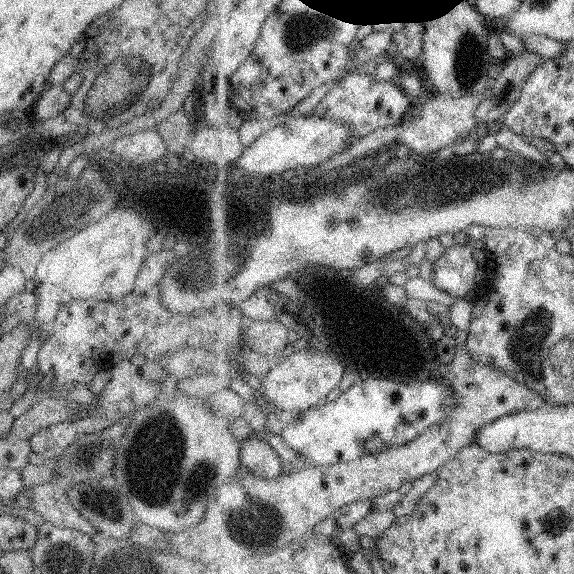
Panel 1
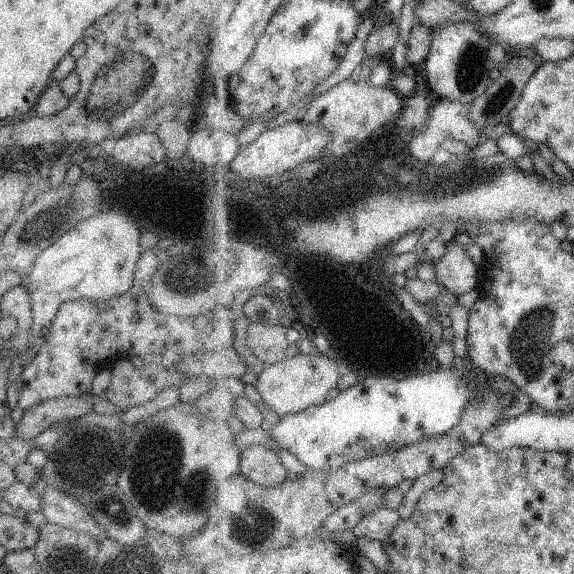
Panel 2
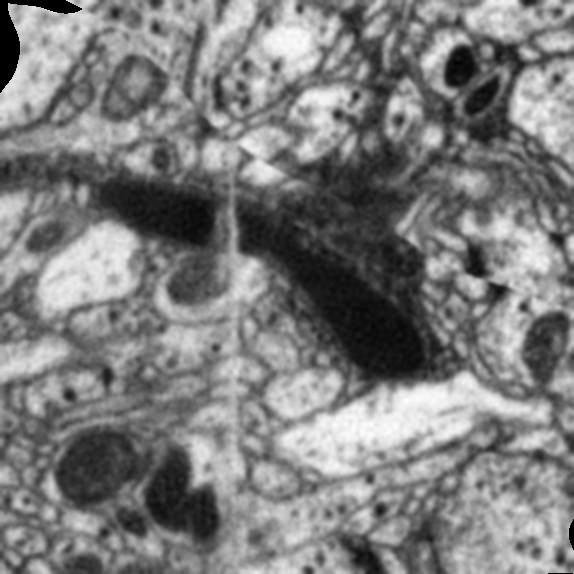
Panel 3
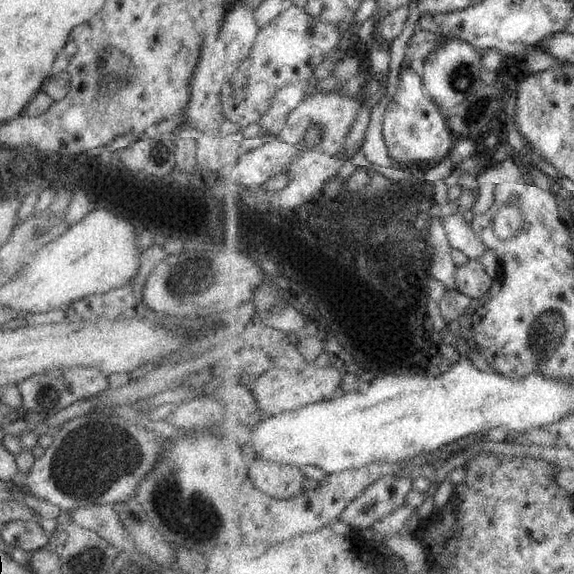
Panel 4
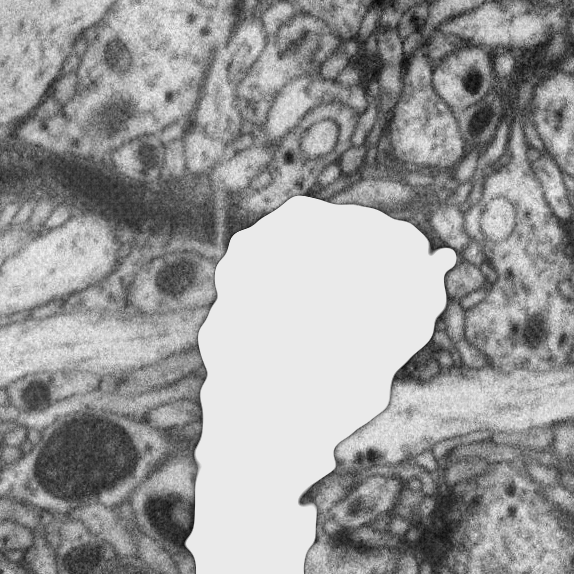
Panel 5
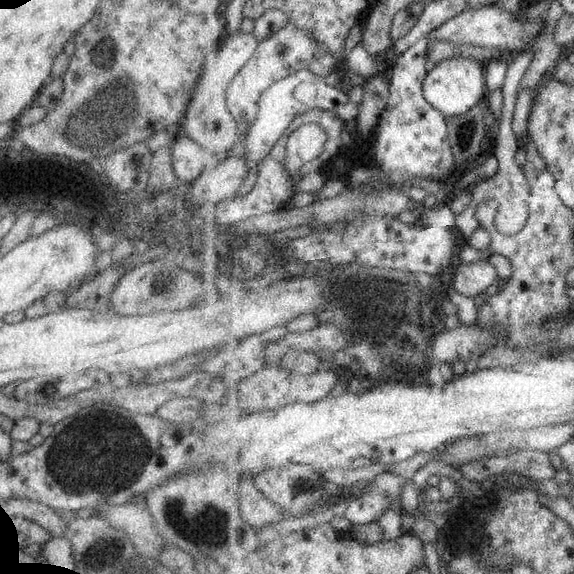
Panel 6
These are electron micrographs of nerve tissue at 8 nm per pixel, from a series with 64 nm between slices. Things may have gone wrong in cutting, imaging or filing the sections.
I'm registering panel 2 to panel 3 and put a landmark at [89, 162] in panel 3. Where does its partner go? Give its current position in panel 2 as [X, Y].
[77, 155]

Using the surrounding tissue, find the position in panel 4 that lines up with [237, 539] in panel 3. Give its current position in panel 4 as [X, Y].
[235, 533]

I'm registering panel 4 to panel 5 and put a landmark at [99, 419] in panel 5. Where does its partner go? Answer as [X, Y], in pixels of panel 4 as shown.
[109, 420]

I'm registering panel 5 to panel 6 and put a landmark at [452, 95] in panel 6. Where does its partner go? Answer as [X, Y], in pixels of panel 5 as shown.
[463, 91]

